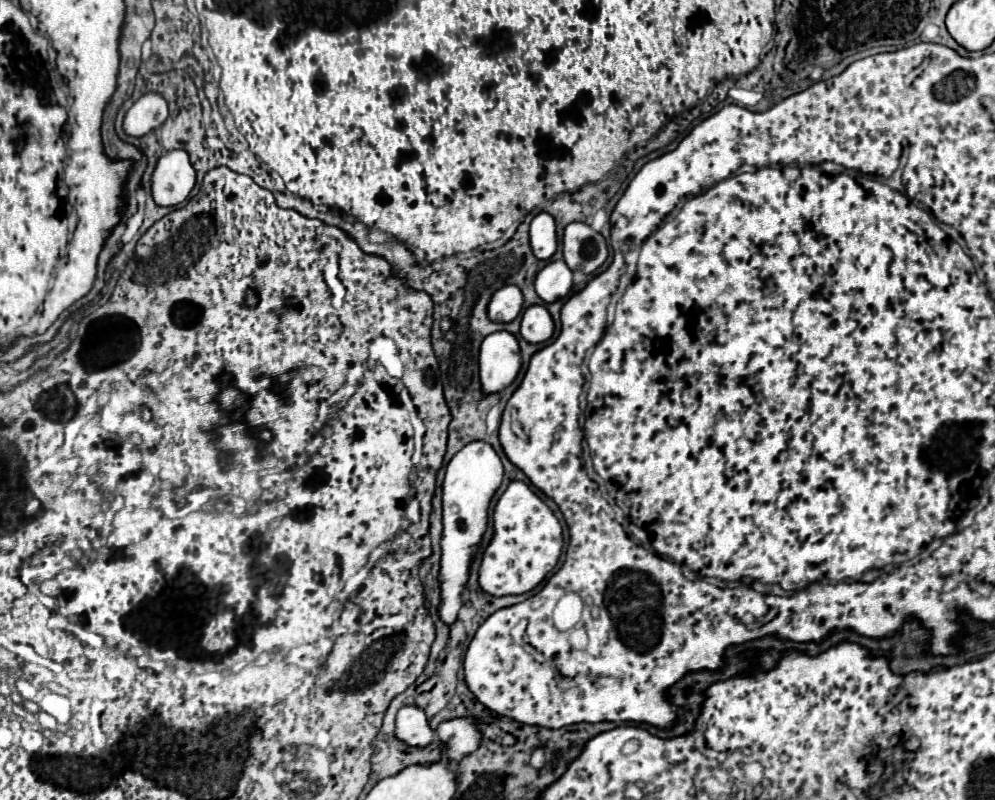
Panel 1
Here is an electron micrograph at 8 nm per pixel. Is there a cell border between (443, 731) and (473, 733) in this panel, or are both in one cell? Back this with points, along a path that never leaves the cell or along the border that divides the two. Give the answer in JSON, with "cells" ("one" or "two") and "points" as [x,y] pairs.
{"cells":"one","points":[[448,728]]}

